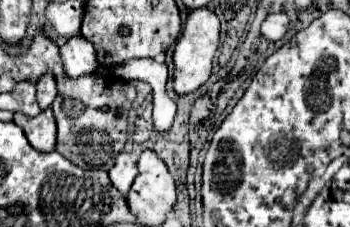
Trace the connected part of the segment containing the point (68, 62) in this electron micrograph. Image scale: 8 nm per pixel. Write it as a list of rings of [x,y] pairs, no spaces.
[[[80,34],[72,36],[60,48],[60,54],[62,54],[64,70],[72,78],[78,78],[80,74],[90,74],[90,72],[94,72],[94,70],[100,68],[94,46],[86,38],[82,38]]]

